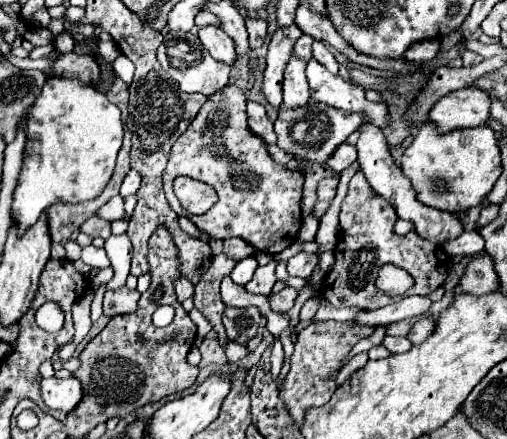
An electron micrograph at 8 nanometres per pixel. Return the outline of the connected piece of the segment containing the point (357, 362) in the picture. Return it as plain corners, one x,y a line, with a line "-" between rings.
358,353
356,357
352,357
352,359
350,359
350,363
348,363
340,373
338,373
338,377
336,377
337,387
340,387
340,385
342,385
342,381
344,381
348,375
352,375
356,369
364,367
364,365
366,365
366,361
368,361
368,355
366,355
366,353

